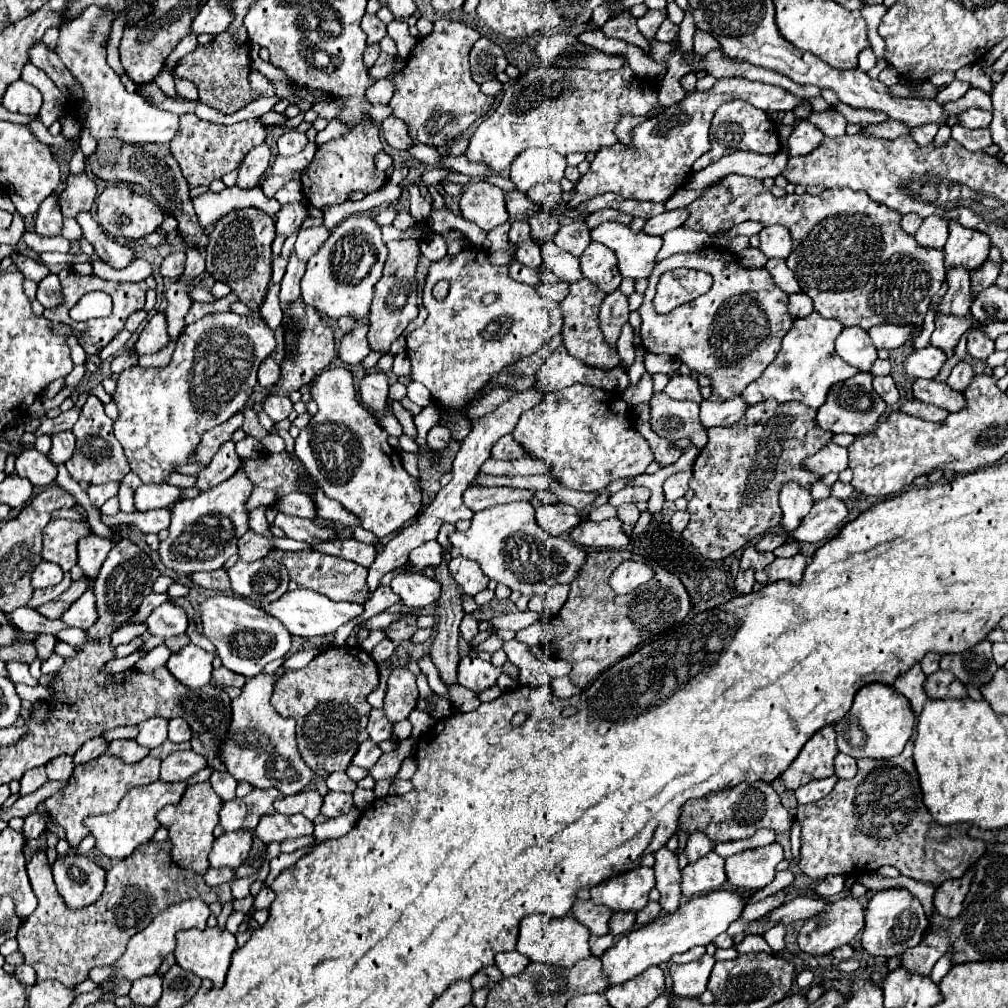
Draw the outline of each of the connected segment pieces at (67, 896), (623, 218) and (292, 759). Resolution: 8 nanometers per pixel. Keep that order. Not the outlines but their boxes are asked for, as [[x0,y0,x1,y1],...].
[[53,853,105,909],[587,209,633,227],[217,673,315,797]]

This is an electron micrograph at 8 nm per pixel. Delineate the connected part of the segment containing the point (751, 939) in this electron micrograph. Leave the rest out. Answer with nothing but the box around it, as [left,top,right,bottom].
[734,935,774,956]

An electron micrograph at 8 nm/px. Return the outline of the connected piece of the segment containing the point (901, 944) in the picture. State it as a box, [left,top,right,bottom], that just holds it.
[861,889,929,959]

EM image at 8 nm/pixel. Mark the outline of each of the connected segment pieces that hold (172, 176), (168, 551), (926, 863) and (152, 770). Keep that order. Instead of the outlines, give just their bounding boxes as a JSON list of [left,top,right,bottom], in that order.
[[87,139,207,249],[157,471,253,575],[797,741,985,887],[45,753,161,847]]

